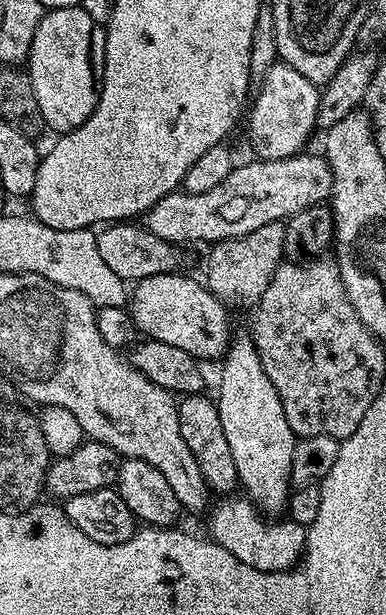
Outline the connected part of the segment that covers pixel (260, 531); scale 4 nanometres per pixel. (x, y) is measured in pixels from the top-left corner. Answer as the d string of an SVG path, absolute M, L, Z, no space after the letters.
M225 495L208 510L208 540L214 541L223 551L231 551L239 563L255 567L264 573L283 573L292 570L300 562L305 551L306 526L288 519L270 520L248 496Z

